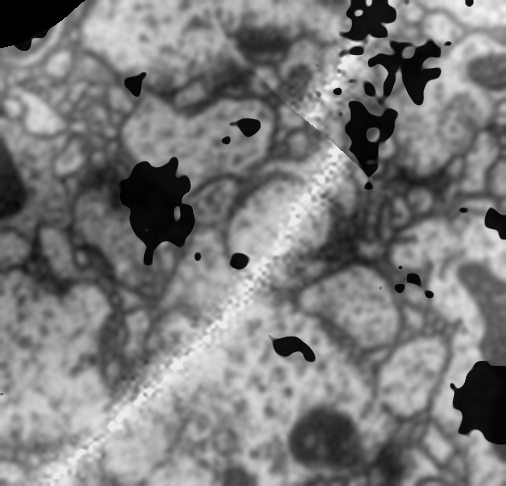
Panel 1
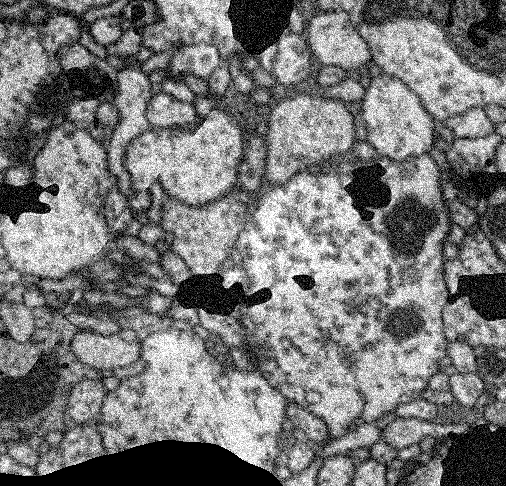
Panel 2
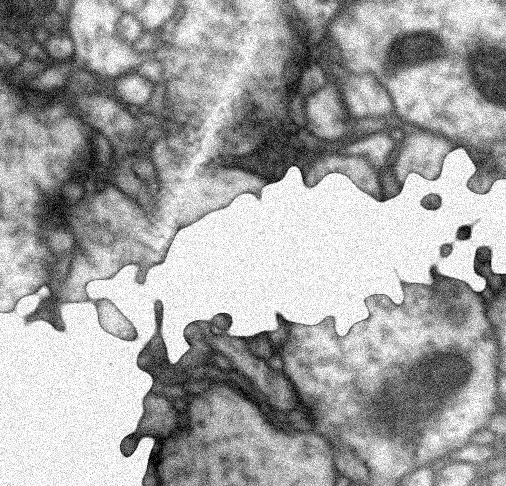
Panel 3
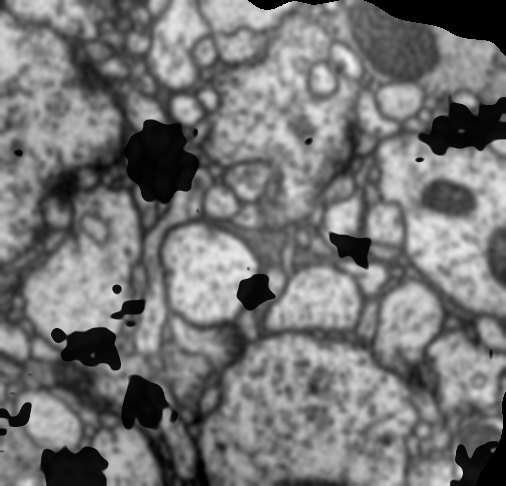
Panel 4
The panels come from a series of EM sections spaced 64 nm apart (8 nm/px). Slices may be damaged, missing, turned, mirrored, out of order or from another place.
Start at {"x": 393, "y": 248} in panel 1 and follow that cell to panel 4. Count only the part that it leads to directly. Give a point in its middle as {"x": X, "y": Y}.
{"x": 341, "y": 229}

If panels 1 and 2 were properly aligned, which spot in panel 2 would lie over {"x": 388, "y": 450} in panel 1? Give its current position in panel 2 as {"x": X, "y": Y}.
{"x": 450, "y": 173}

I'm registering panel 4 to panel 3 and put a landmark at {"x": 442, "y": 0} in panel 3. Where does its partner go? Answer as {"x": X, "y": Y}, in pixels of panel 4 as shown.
{"x": 493, "y": 166}

